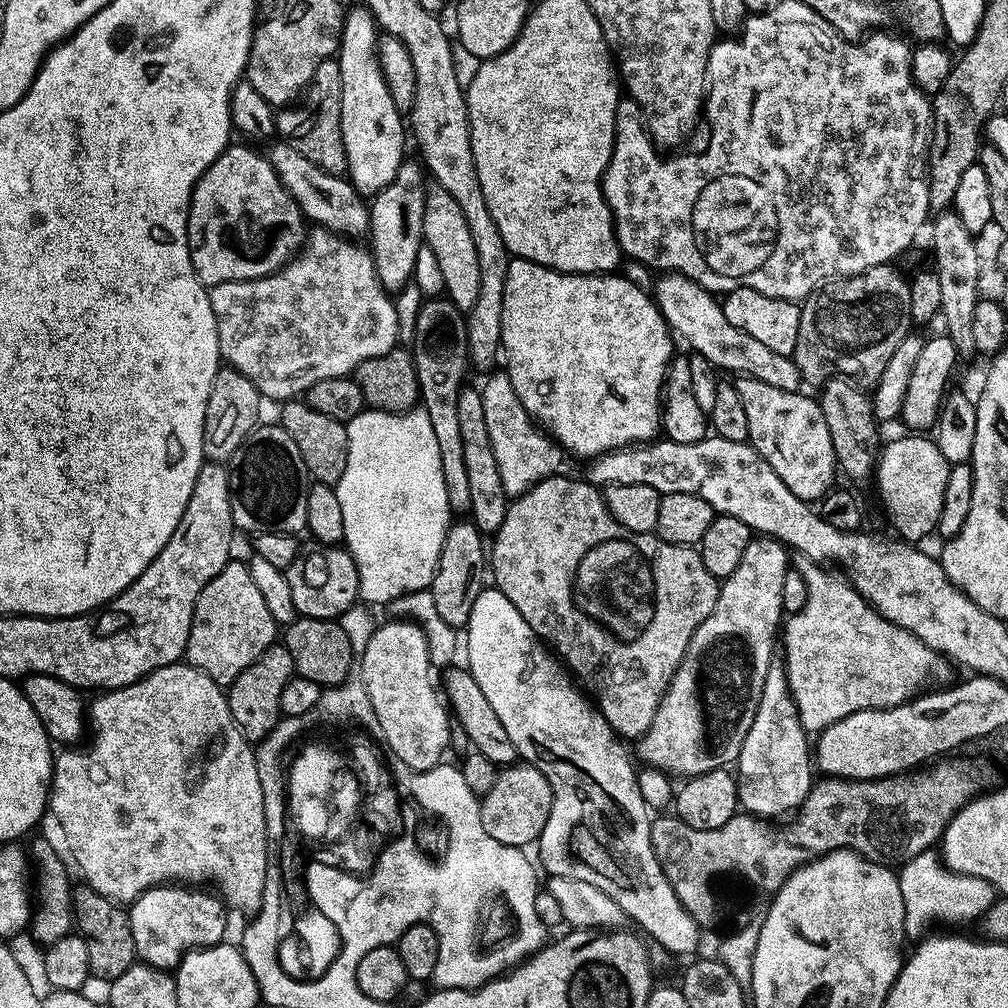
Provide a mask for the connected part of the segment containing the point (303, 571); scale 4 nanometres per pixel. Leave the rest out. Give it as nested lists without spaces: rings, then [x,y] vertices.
[[[316,546],[313,549],[313,552],[305,551],[286,570],[290,594],[294,594],[294,606],[300,616],[336,620],[357,603],[360,595],[356,563],[344,546]]]

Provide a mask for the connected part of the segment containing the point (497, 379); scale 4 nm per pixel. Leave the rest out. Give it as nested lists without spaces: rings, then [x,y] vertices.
[[[507,371],[495,372],[491,373],[493,376],[480,388],[482,410],[486,413],[486,430],[490,433],[490,446],[494,446],[494,462],[498,462],[498,474],[502,474],[502,486],[513,497],[518,497],[547,476],[557,475],[561,471],[560,463],[563,462],[564,456],[566,457],[566,452],[537,421],[528,415],[514,390],[514,382],[510,382]]]

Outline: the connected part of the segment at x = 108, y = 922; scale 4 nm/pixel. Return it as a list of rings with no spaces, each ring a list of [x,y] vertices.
[[[80,882],[72,890],[72,915],[78,925],[79,935],[86,942],[86,950],[90,950],[90,973],[95,979],[97,976],[103,982],[110,982],[137,963],[128,913],[117,901],[98,894],[98,890],[94,890],[86,882]]]

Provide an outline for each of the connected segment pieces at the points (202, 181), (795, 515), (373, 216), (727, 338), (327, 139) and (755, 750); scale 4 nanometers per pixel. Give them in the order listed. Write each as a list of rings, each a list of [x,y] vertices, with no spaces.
[[[235,144],[225,148],[223,154],[202,174],[202,178],[198,178],[188,207],[190,258],[198,278],[206,286],[269,276],[287,264],[304,247],[306,239],[304,212],[282,186],[267,155],[260,153],[259,156],[252,148]]]
[[[718,435],[704,437],[696,443],[676,443],[667,438],[660,438],[647,444],[628,445],[625,448],[605,452],[595,457],[586,478],[589,483],[597,486],[610,484],[622,485],[650,485],[660,492],[666,493],[692,493],[704,497],[719,515],[741,518],[751,526],[755,533],[775,538],[785,547],[801,553],[804,546],[816,544],[820,536],[826,536],[826,532],[840,536],[838,527],[826,522],[817,509],[814,509],[807,501],[804,501],[782,480],[777,472],[750,442],[732,442],[730,439]]]
[[[405,159],[394,182],[386,186],[370,204],[370,251],[381,284],[399,290],[413,279],[418,250],[424,242],[424,207],[426,206],[426,169],[419,159]]]
[[[671,270],[665,271],[661,276],[664,277],[657,282],[656,292],[654,291],[656,304],[675,335],[679,339],[681,336],[693,348],[693,353],[703,356],[717,369],[725,368],[728,372],[753,377],[770,386],[778,386],[778,390],[794,392],[801,387],[802,372],[797,368],[795,359],[770,350],[770,346],[764,346],[762,342],[758,342],[758,338],[752,338],[738,326],[734,326],[730,318],[726,318],[723,303],[697,280]]]
[[[324,60],[308,85],[302,102],[276,112],[276,131],[298,154],[306,154],[327,172],[343,173],[348,167],[340,129],[340,61]]]
[[[776,675],[766,678],[760,705],[754,714],[754,726],[750,726],[746,742],[742,742],[738,761],[739,807],[769,822],[775,821],[775,816],[787,817],[800,809],[814,783],[814,752],[810,742],[808,746],[809,733],[804,731],[785,677]]]

